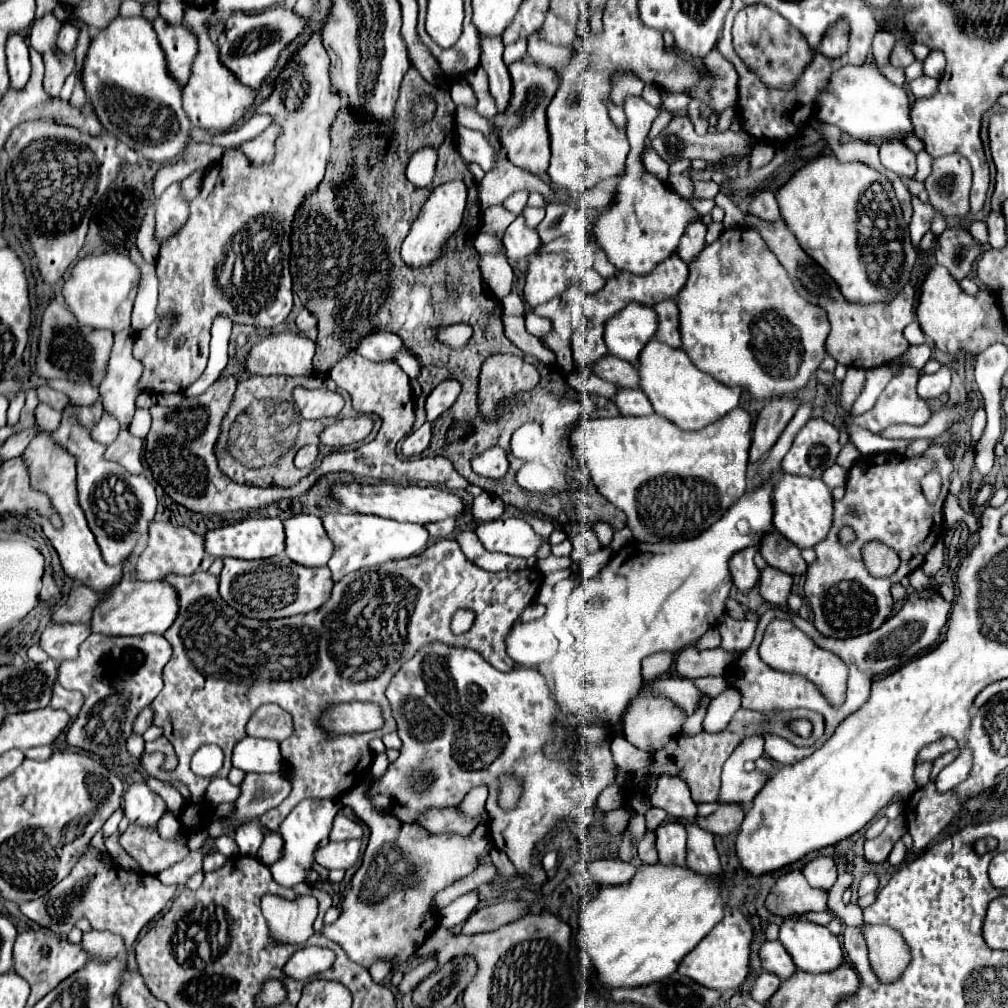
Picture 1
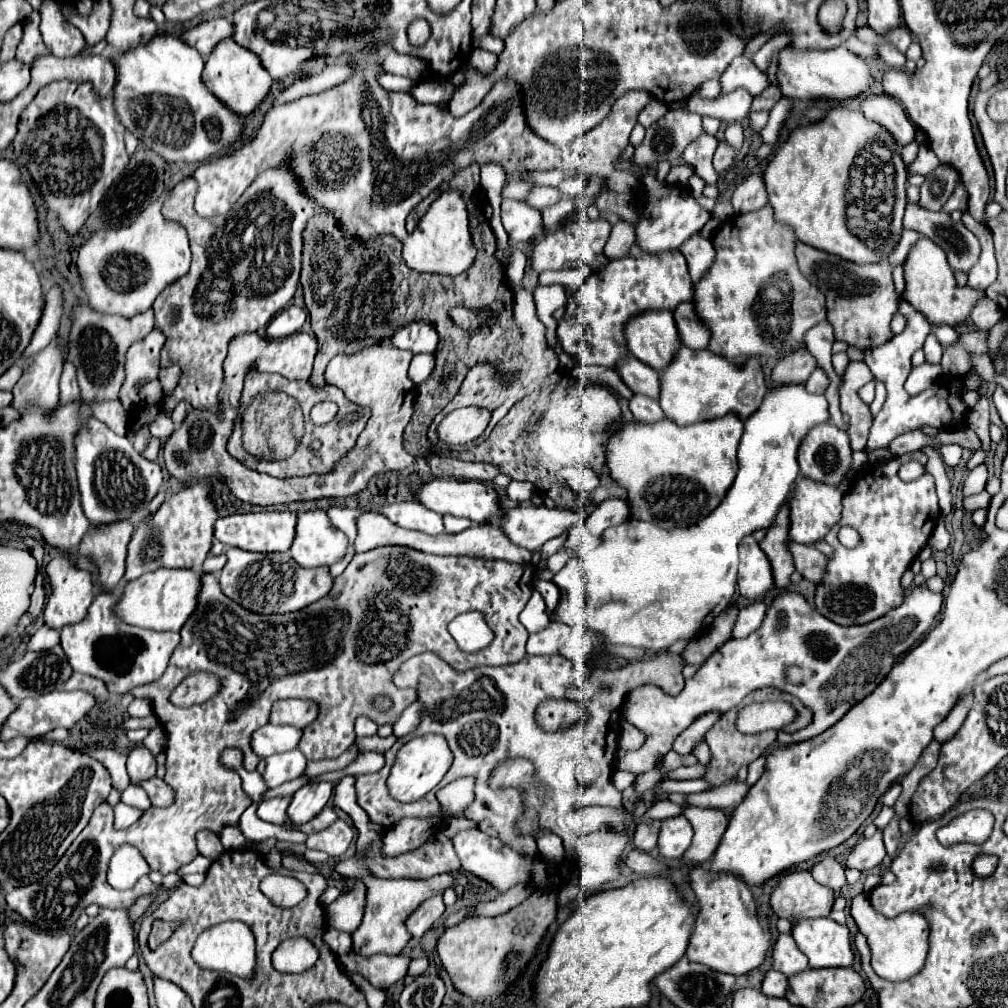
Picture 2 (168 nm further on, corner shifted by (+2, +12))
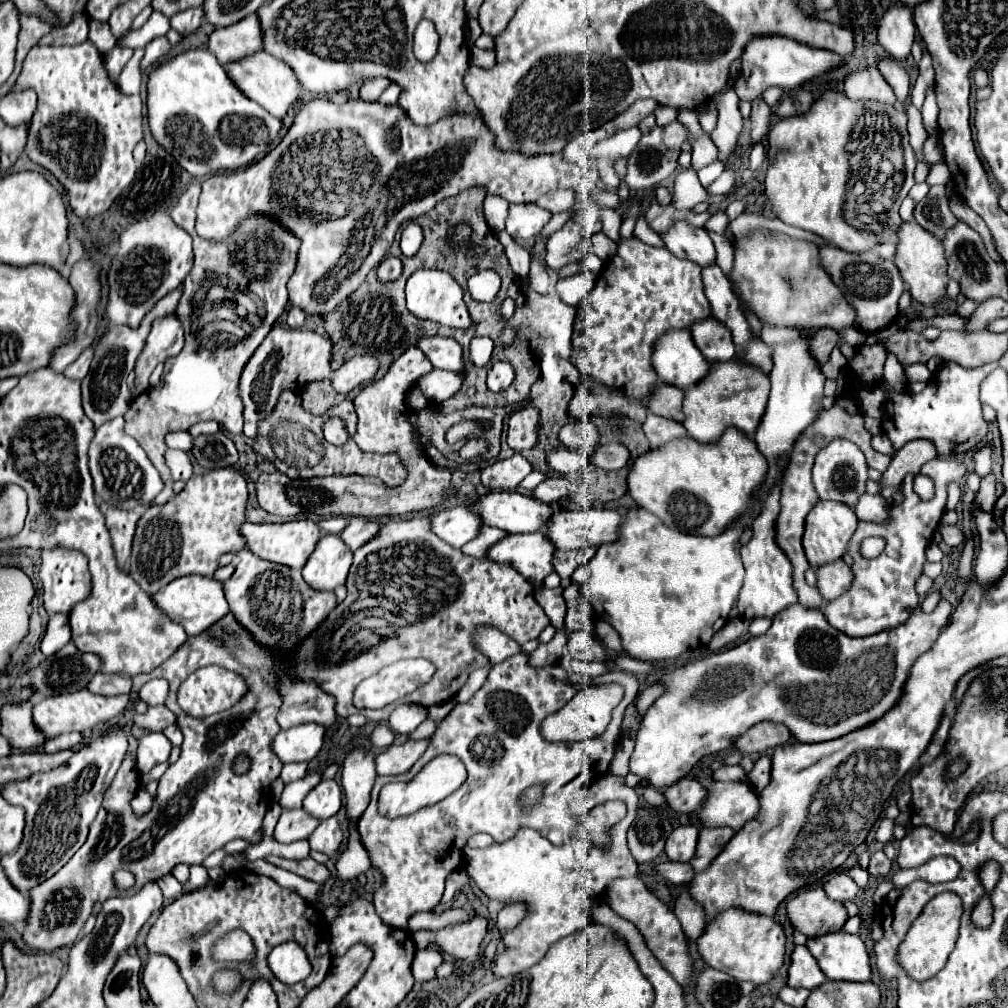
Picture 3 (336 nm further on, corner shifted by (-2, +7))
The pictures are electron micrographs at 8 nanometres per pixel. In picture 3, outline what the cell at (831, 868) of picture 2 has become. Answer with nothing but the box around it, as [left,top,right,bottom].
[823,872,859,902]

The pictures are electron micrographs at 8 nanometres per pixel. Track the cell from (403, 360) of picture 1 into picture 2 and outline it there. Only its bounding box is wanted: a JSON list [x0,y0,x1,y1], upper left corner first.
[409,355,435,385]

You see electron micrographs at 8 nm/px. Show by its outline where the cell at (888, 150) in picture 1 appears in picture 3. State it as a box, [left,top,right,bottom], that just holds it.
[845,68,897,106]

